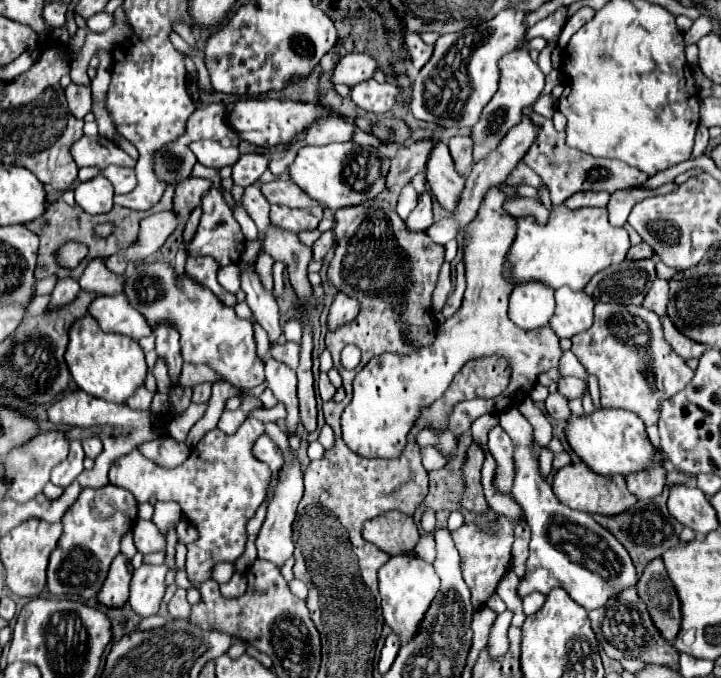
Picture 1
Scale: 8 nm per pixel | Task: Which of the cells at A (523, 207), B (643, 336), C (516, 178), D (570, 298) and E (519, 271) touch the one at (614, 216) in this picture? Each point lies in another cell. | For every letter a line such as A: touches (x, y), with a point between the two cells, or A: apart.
A: apart
B: apart
C: apart
D: apart
E: touches (609, 221)

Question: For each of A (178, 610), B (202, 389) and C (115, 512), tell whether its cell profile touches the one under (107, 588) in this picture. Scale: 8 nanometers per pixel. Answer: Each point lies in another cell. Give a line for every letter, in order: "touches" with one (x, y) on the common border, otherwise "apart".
A: apart
B: apart
C: touches (105, 576)

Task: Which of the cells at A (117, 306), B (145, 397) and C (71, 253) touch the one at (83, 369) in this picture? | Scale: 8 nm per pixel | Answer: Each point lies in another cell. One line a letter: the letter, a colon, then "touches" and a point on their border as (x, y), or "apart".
A: touches (110, 331)
B: touches (133, 392)
C: apart

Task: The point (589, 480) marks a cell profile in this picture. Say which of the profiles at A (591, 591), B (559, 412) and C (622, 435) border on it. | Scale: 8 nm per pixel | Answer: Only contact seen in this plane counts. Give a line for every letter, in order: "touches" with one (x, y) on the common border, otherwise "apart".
A: touches (566, 503)
B: apart
C: touches (601, 473)

